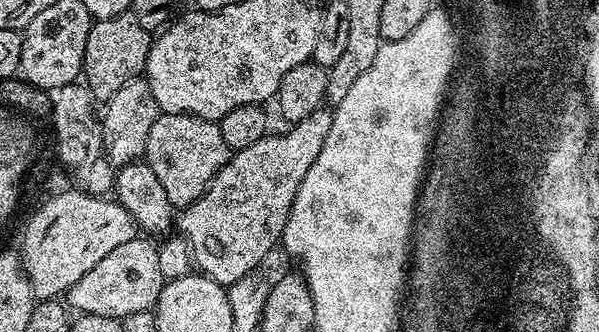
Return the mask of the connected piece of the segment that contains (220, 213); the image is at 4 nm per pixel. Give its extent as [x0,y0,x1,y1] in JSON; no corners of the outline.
[176,106,333,288]

